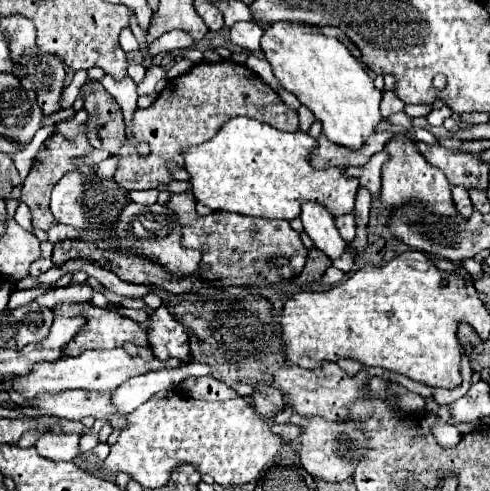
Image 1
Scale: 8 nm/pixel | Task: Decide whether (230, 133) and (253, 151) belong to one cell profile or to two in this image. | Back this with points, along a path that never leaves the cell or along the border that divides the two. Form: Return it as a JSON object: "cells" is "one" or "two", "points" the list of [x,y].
{"cells":"one","points":[[244,144]]}

